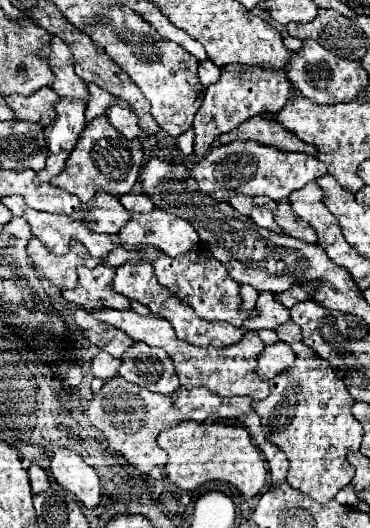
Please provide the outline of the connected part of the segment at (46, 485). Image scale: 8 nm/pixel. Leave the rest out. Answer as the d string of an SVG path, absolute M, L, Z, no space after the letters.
M36 463L30 465L28 469L28 475L30 475L30 481L32 481L32 493L38 495L38 493L44 493L46 489L50 489L50 481L48 481L48 475L42 467L38 467Z

